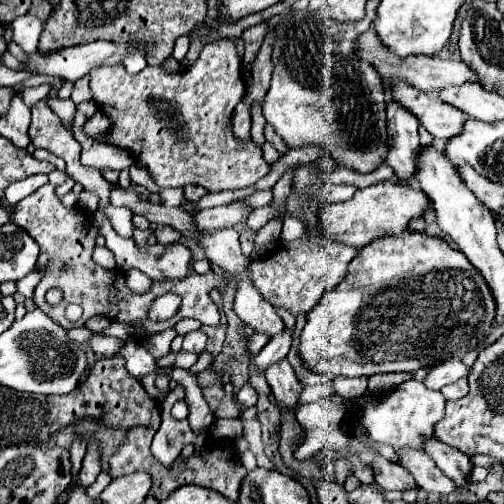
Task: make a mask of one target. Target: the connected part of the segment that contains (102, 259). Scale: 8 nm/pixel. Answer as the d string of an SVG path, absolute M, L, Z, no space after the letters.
M97 246L95 252L93 252L93 260L99 264L99 266L105 266L105 268L115 268L115 256L109 248L105 246Z

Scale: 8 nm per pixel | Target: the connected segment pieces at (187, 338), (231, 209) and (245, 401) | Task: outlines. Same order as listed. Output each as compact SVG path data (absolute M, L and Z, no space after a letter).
M195 330L183 336L183 352L203 352L207 344L207 334L203 330Z
M225 204L225 206L217 206L217 208L209 208L209 210L201 210L195 216L195 228L199 228L199 232L213 232L213 230L223 230L223 228L231 228L239 222L245 220L249 208L241 206L241 204Z
M249 382L243 384L241 390L237 392L237 400L239 400L243 406L255 406L255 402L257 402L257 392L255 392L255 388L253 388Z

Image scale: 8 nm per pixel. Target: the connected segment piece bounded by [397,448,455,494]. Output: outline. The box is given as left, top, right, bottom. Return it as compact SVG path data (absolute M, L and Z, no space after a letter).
M401 448L397 450L397 456L399 464L411 472L411 476L421 488L441 494L455 490L455 482L447 480L447 476L439 472L435 462L425 452L413 452L413 448Z

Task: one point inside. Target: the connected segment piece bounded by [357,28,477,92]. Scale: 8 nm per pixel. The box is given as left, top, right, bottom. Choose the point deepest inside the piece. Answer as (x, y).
(427, 73)

